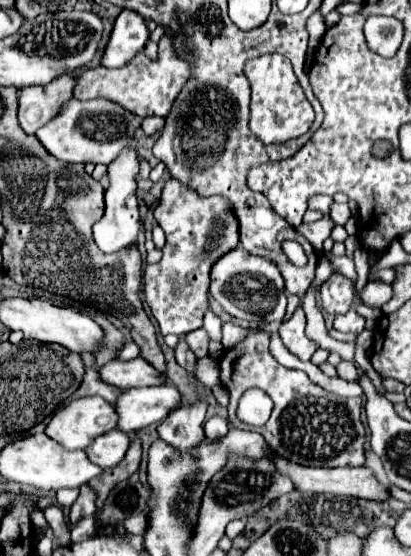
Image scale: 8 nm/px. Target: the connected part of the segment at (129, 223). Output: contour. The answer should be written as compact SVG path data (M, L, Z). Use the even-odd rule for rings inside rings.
M127 149L123 151L115 163L109 165L109 189L105 193L105 215L101 217L101 221L97 221L93 225L93 237L97 247L103 253L115 253L127 247L137 247L139 245L139 229L141 229L141 221L139 221L139 201L135 195L137 183L135 183L135 175L139 173L139 161L137 161L137 151L135 149Z

